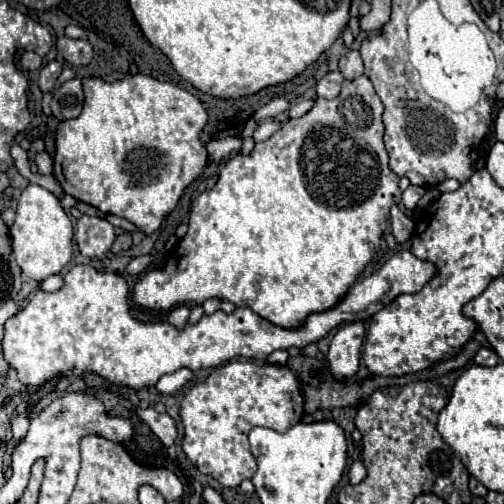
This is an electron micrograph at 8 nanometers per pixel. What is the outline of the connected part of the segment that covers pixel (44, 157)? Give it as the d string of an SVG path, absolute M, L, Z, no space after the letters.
M47 152L37 154L37 156L35 156L35 162L37 162L37 174L51 174L51 170L53 170L53 160L51 160L51 156L49 156Z

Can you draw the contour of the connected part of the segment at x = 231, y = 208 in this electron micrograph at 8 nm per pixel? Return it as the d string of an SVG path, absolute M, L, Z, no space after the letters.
M359 76L355 80L345 80L341 94L337 98L331 98L331 100L317 98L315 106L305 116L301 116L297 120L289 120L271 138L257 142L255 148L251 150L251 154L241 154L241 152L231 154L231 158L221 166L219 180L215 182L215 186L211 190L201 192L193 200L189 230L179 243L177 255L171 258L162 269L147 272L135 284L133 302L143 308L149 308L149 310L171 310L175 306L185 306L185 304L197 306L197 304L203 304L205 300L219 298L219 300L233 302L235 306L247 306L253 312L257 312L261 318L265 318L271 324L281 326L281 328L295 328L303 322L303 318L307 318L307 314L327 310L327 306L335 306L335 302L339 302L339 298L349 290L349 286L357 280L357 276L363 272L363 268L375 256L375 252L377 252L375 242L381 242L383 230L387 228L389 208L393 204L401 202L401 190L397 186L399 176L389 170L387 152L383 146L383 122L381 122L383 110L385 110L383 102L375 94L369 78Z

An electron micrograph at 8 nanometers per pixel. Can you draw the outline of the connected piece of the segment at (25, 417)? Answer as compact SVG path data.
M25 408L11 422L11 434L13 434L13 440L15 442L19 442L27 434L27 428L29 428L29 412L31 412L31 408Z

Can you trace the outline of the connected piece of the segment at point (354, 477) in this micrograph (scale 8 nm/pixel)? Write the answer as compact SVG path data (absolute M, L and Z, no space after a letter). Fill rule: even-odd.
M353 462L353 466L351 466L351 470L349 470L349 484L359 484L361 480L365 478L365 466L363 466L363 462Z

